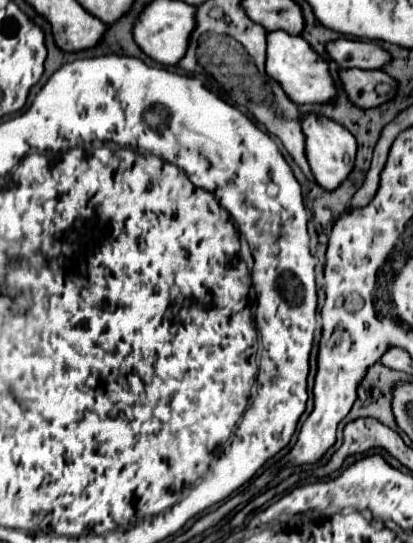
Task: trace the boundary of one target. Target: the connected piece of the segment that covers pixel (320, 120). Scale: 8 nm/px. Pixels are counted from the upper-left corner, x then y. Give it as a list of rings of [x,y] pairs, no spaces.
[[[303,113],[301,123],[303,123],[303,135],[305,135],[305,155],[307,155],[307,163],[313,171],[313,177],[317,179],[317,183],[323,189],[327,189],[327,191],[337,189],[341,185],[341,181],[353,169],[355,151],[357,151],[355,137],[345,127],[341,127],[339,123],[335,123],[333,119],[325,117],[325,115]]]

